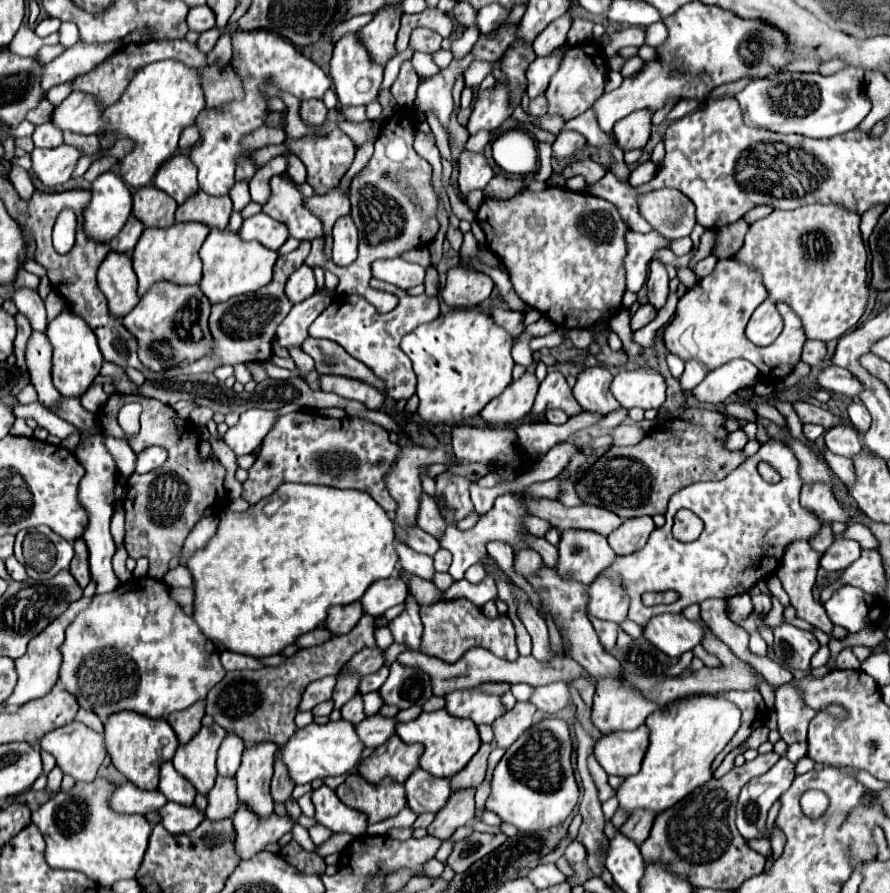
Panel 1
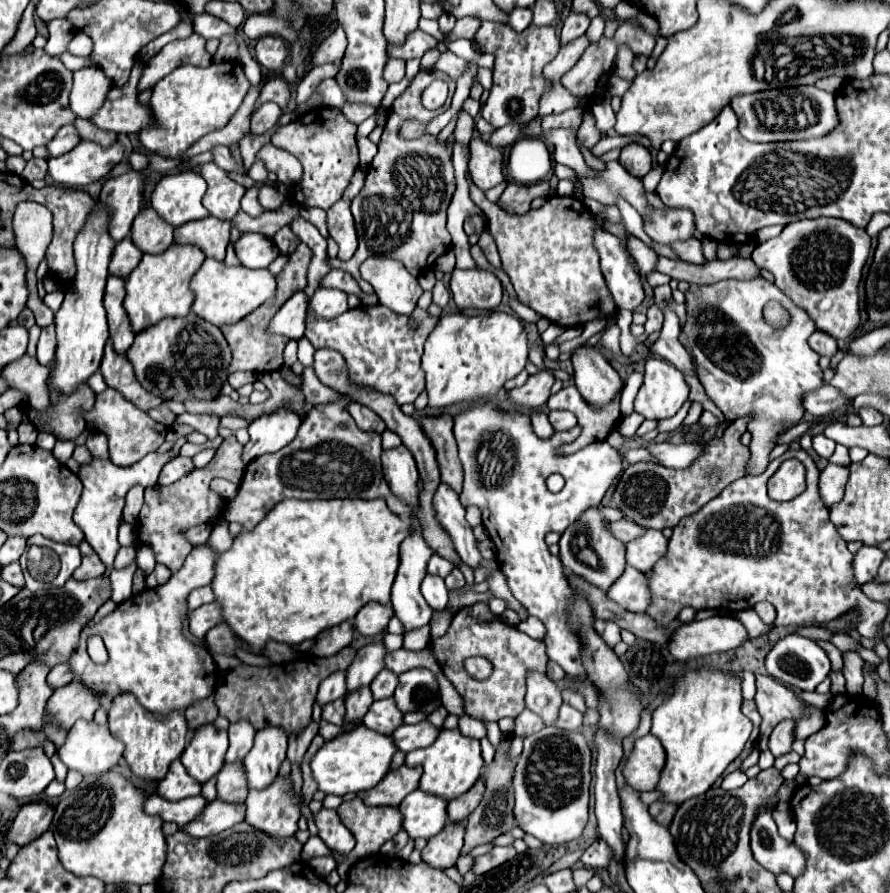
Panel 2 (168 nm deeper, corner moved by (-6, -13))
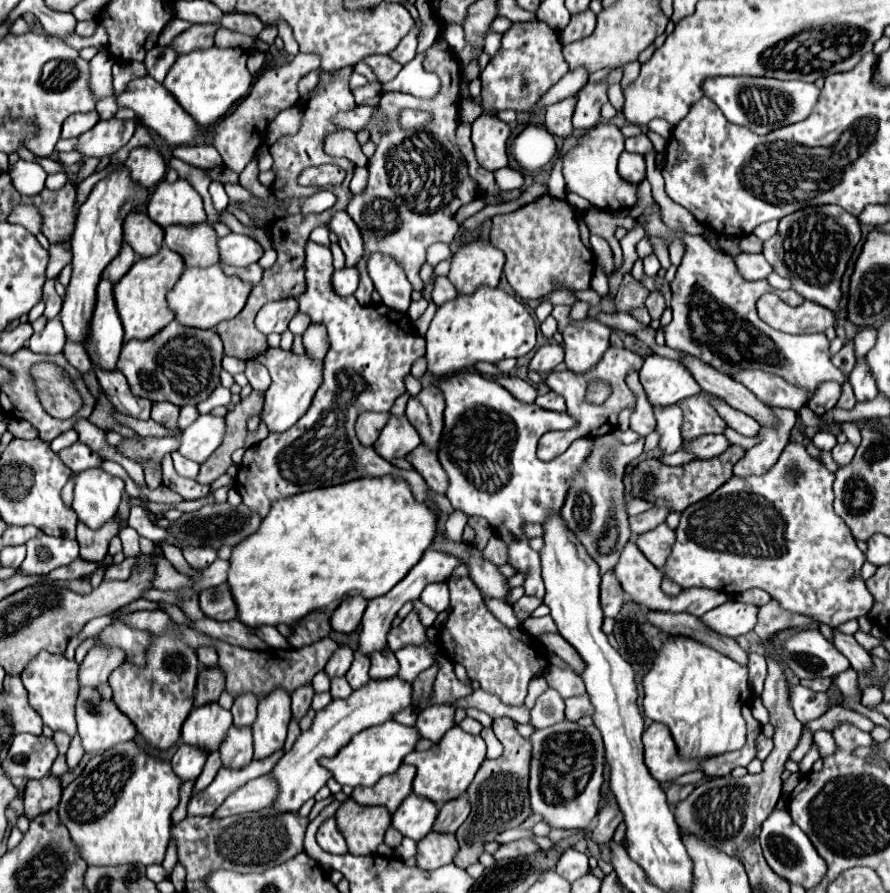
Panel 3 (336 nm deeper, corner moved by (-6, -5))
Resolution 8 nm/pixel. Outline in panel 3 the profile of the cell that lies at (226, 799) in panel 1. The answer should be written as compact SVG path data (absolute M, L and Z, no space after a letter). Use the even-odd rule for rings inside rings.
M230 727L224 743L220 745L222 765L230 769L242 769L252 761L252 733L250 727Z

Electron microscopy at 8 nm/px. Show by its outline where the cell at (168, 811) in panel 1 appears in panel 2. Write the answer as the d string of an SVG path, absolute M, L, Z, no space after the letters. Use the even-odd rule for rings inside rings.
M214 799L202 815L198 815L188 827L182 827L192 837L208 837L216 835L224 829L230 829L236 823L242 823L246 817L246 803L224 803Z

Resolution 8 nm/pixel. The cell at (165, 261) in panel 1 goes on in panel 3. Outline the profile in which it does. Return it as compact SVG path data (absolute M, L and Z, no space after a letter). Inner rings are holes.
M162 247L152 257L140 257L114 285L114 299L124 325L124 341L148 339L172 321L172 311L168 311L166 295L176 285L176 279L180 279L184 269L184 259L180 259L180 255L170 251L168 247Z

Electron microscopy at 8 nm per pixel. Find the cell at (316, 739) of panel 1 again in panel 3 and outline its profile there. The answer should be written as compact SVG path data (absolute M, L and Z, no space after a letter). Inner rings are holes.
M386 721L382 725L374 725L356 733L354 739L344 745L334 757L322 757L320 765L326 767L340 785L374 785L380 777L394 773L402 765L402 759L414 749L418 739L420 735L414 727L406 727L396 721Z

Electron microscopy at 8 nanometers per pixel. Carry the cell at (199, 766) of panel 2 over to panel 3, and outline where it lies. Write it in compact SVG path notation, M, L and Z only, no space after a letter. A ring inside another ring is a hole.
M218 703L196 707L190 711L188 719L182 725L182 741L186 745L194 745L206 753L212 753L218 751L220 743L226 739L230 725L230 711L222 709Z

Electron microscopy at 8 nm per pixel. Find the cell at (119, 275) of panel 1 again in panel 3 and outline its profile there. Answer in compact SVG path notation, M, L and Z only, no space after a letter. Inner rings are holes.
M102 279L98 285L96 311L92 317L92 333L86 345L88 353L94 353L94 361L100 367L114 369L124 345L124 329L114 303L114 285L108 279Z

